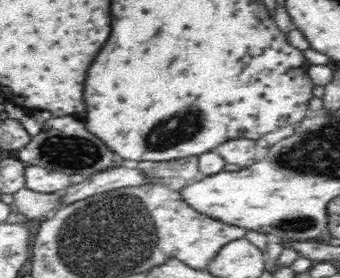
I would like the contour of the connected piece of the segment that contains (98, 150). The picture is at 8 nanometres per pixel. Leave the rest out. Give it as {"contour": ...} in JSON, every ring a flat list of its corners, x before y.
{"contour":[[83,114,52,117,44,122,40,133,31,138,24,148,18,149,18,158,27,165,43,166,68,176,79,174,84,178,116,166,114,153,108,150,102,139,84,127]]}

